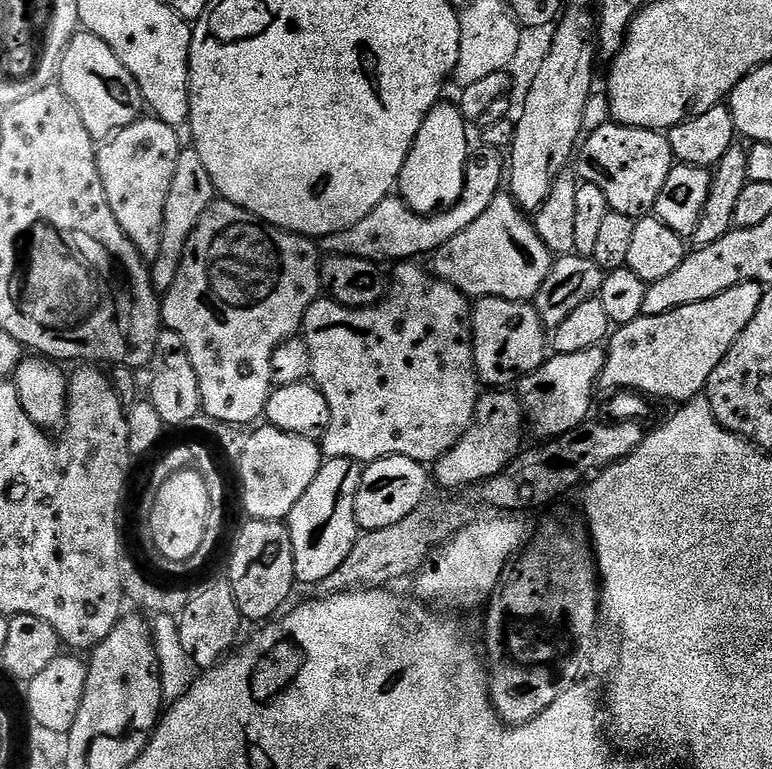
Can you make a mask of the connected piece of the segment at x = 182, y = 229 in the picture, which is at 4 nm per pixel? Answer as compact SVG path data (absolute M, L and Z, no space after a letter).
M184 146L180 149L180 157L174 166L172 181L168 186L168 193L164 199L164 221L160 231L160 253L151 261L150 275L152 286L157 293L167 292L174 282L180 259L184 253L184 246L188 241L194 226L198 224L204 211L212 205L217 195L216 187L212 184L210 174L206 174L206 166L202 166L202 158L198 158L195 148Z

